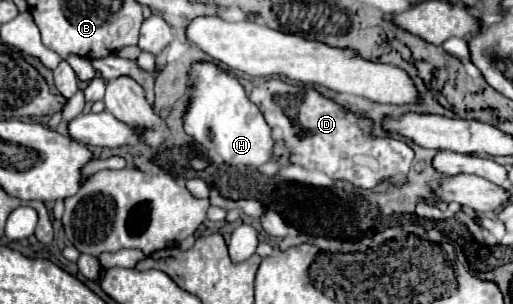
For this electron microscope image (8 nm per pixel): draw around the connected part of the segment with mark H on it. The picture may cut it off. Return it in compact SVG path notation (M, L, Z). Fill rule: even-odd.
M198 62L192 66L190 92L192 98L190 110L184 116L184 128L202 148L216 150L228 166L236 168L258 168L262 164L278 160L270 126L264 122L258 106L250 102L236 78L220 72L212 62Z

